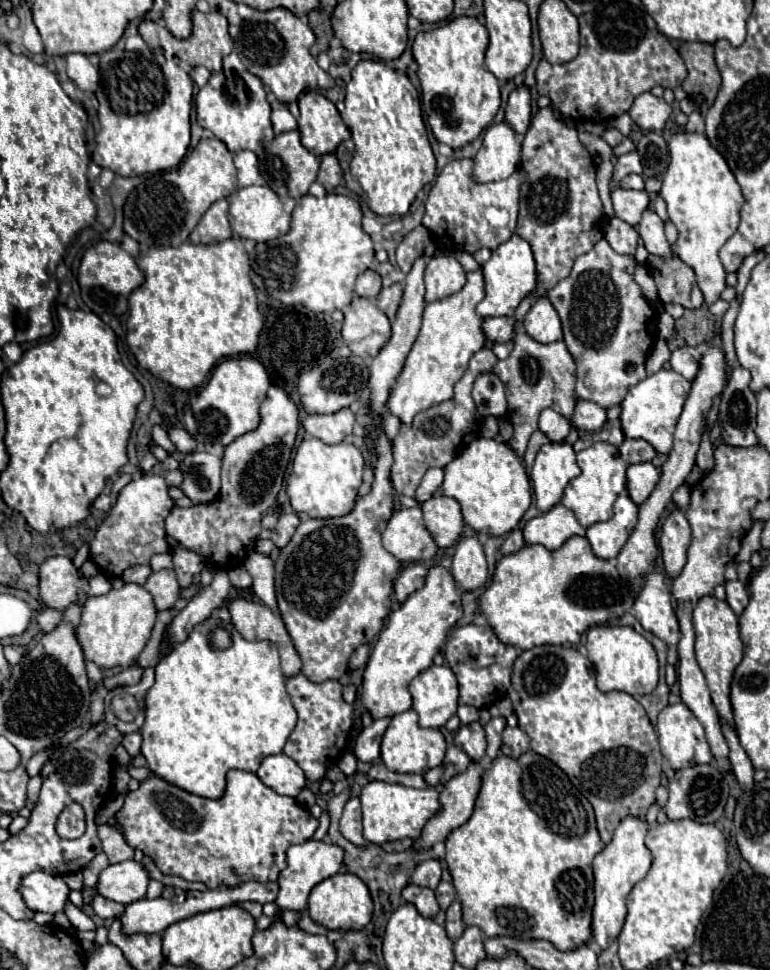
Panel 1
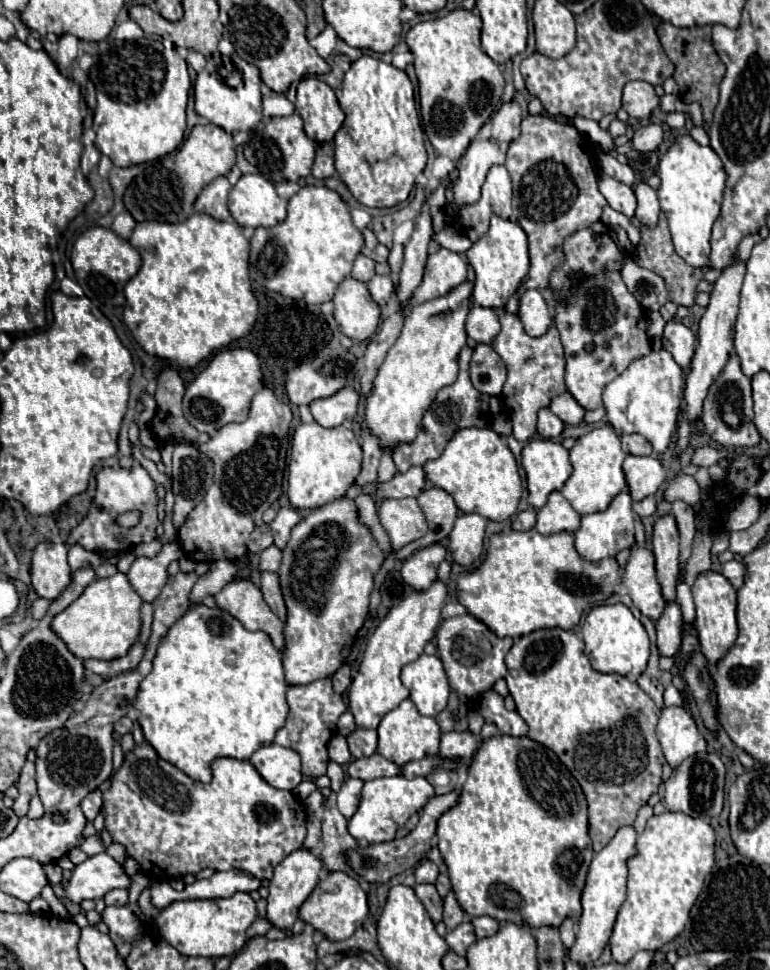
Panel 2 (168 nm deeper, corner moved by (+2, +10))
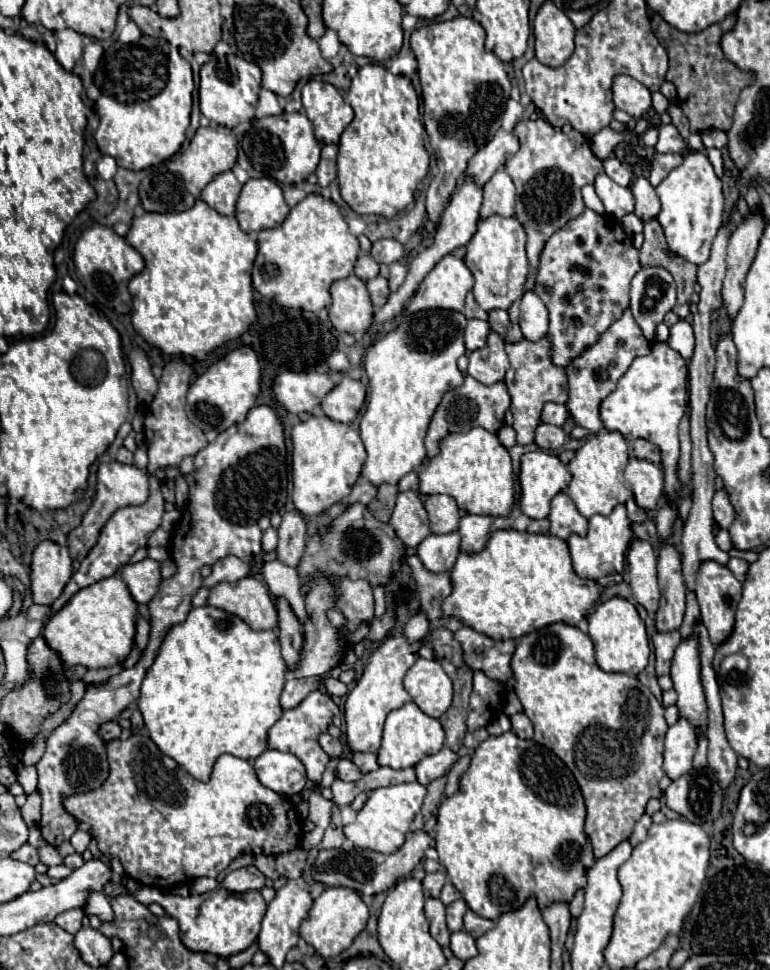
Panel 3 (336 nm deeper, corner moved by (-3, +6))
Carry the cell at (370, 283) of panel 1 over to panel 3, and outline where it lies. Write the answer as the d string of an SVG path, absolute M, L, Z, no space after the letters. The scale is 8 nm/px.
M361 255L355 263L355 275L363 281L369 281L379 275L379 265L375 263L375 259L371 255Z

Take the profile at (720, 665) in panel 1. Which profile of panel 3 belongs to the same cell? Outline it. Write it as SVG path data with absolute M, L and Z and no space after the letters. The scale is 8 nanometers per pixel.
M707 561L699 567L697 571L697 587L695 587L695 595L701 607L701 621L705 623L705 627L709 629L709 637L711 643L715 647L719 647L721 643L725 643L729 639L729 635L733 633L733 625L735 625L735 609L741 601L741 583L733 577L733 573L715 563L715 561Z

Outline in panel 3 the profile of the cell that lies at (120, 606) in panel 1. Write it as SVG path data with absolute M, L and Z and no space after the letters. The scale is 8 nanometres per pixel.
M119 577L97 581L79 593L45 623L45 639L67 665L83 665L87 669L113 667L123 663L133 647L137 631L137 603L127 585Z

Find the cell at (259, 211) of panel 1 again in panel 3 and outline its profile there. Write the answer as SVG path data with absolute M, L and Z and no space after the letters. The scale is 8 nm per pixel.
M249 179L237 201L237 221L245 233L261 231L269 227L279 227L287 215L287 207L283 199L281 187L271 179Z

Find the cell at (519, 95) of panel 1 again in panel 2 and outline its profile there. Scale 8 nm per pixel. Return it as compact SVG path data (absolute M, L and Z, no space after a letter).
M516 101L504 103L498 109L498 113L494 113L494 117L492 117L492 133L490 133L490 139L492 141L498 141L498 145L512 143L514 139L518 139L520 121L522 121L522 115L520 115L518 103Z

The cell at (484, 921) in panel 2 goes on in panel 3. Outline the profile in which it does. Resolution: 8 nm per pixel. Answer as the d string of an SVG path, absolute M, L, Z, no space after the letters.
M467 911L465 913L465 931L469 931L475 939L481 937L483 933L487 933L489 929L495 927L495 921L489 921L489 919L483 919L479 915L475 915L473 911Z

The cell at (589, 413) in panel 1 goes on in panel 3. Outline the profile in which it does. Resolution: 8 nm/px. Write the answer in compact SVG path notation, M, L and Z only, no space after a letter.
M547 403L547 405L543 407L543 413L541 413L541 421L543 421L543 423L563 427L567 419L569 419L567 405L563 405L563 403Z

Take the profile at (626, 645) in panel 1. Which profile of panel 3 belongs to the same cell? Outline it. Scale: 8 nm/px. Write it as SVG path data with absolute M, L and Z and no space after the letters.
M613 597L597 605L595 611L589 615L589 637L595 645L597 665L603 671L615 671L615 673L637 677L647 667L651 649L649 649L649 639L645 633L645 623L641 621L637 609L627 599Z

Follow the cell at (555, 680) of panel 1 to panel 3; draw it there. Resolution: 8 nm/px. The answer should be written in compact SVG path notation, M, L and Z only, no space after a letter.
M555 623L555 625L549 625L545 629L539 629L535 633L529 633L525 635L515 653L513 653L513 659L511 659L511 669L513 669L513 677L515 677L515 693L523 705L523 713L531 719L531 723L535 725L535 741L545 745L547 749L551 749L575 775L581 791L583 791L583 797L585 797L585 805L587 805L587 821L585 821L585 833L593 845L593 853L595 857L603 857L607 855L615 845L619 845L621 841L627 841L633 833L633 825L635 821L645 813L645 805L649 799L653 797L661 797L661 789L659 789L659 779L665 775L663 771L663 739L665 739L665 731L667 731L667 721L663 717L665 713L665 707L653 697L653 693L643 685L639 683L639 679L631 677L631 675L625 675L625 673L605 673L599 669L599 665L595 663L595 655L593 655L593 643L589 639L589 635L585 635L583 631L579 631L577 627L571 627L567 623Z

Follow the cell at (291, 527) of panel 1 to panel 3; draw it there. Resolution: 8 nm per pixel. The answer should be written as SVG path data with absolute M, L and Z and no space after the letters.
M285 513L283 523L279 527L279 545L277 545L277 557L285 565L297 567L305 553L307 543L307 527L299 513Z

